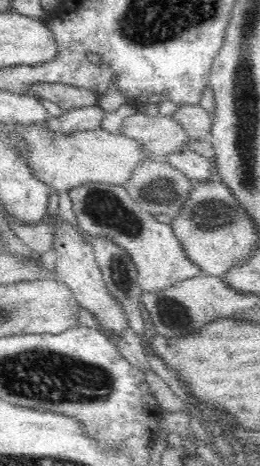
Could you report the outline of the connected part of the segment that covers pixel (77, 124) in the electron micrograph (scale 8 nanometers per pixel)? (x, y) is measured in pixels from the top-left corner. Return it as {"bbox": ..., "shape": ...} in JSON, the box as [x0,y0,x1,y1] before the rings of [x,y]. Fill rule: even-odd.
{"bbox":[44,104,107,133],"shape":[[[96,104],[91,107],[64,110],[60,116],[45,120],[44,126],[55,133],[75,133],[101,128],[105,117],[107,112]]]}

